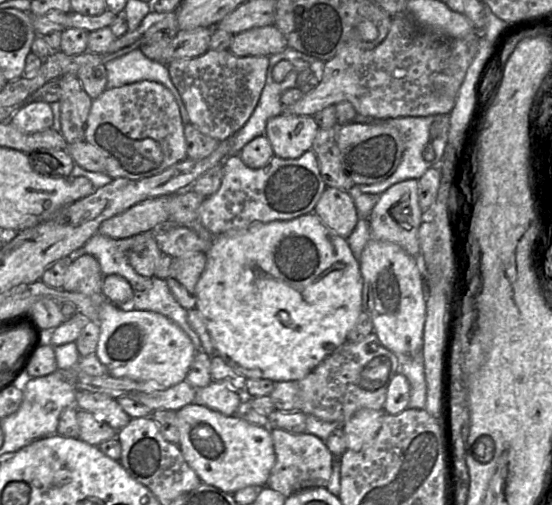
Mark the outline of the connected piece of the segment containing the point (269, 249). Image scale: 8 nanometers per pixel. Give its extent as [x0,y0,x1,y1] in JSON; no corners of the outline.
[195,212,363,382]

